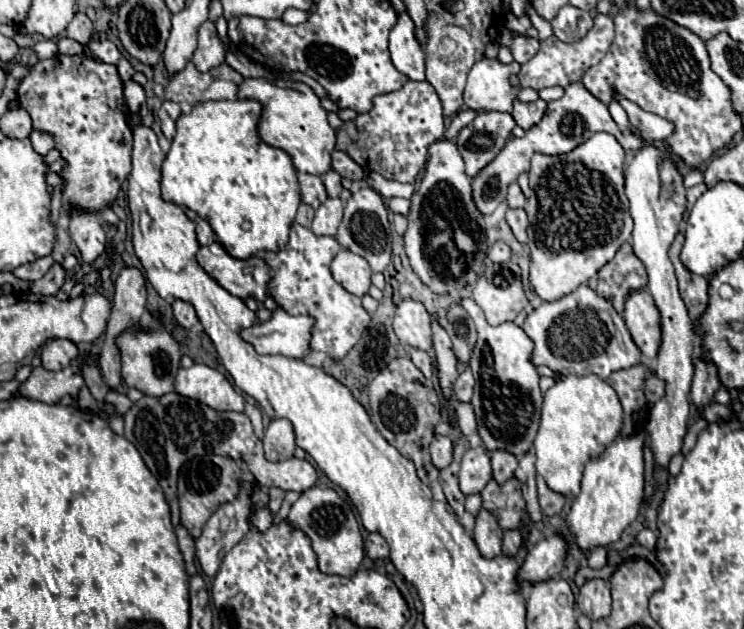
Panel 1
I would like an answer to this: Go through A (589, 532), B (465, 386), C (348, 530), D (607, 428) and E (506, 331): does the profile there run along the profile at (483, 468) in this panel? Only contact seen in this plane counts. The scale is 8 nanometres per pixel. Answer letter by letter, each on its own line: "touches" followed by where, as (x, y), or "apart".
A: apart
B: apart
C: apart
D: apart
E: touches (484, 446)

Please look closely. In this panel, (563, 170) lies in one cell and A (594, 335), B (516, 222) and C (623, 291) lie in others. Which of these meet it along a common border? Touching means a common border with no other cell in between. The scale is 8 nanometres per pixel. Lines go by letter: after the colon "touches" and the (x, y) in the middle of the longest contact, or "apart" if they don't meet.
A: touches (564, 295)
B: touches (527, 232)
C: touches (612, 257)

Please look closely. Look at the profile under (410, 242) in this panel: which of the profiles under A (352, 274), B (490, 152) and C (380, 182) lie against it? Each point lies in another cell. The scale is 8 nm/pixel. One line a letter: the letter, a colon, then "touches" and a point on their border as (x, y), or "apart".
A: apart
B: touches (462, 160)
C: touches (413, 191)

